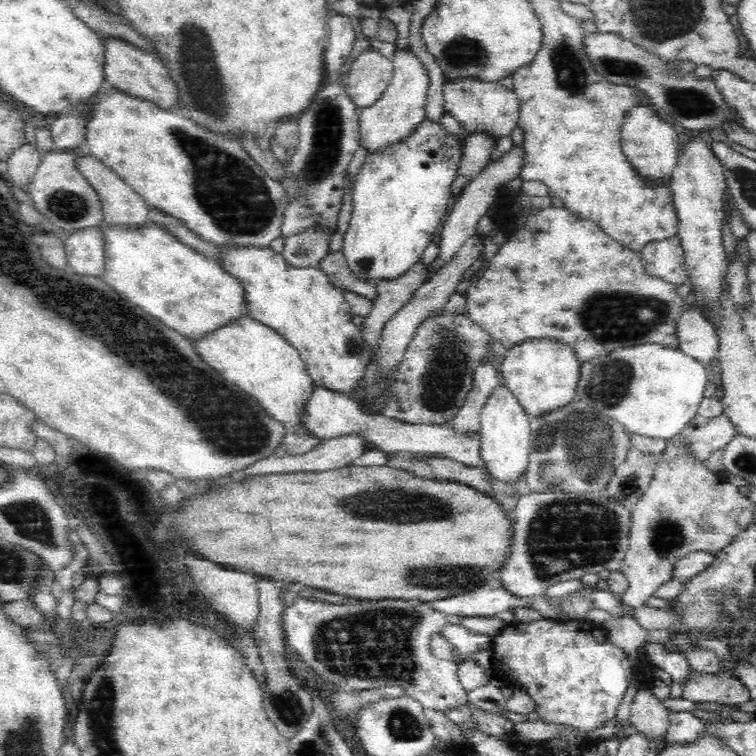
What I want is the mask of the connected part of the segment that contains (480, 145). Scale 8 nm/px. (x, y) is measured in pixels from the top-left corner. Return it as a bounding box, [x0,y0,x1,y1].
[450,131,497,196]

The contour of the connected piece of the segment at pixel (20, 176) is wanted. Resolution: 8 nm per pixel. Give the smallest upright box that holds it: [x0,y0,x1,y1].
[7,143,44,190]

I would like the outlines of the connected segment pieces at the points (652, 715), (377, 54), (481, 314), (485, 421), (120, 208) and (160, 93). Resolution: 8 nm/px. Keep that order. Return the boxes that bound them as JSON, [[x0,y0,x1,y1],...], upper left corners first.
[[629,686,671,742],[345,49,393,109],[465,206,687,363],[479,380,532,484],[75,145,149,229],[104,38,181,113]]

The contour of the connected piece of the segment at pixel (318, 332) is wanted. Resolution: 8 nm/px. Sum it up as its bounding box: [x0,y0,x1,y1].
[220,245,375,395]

